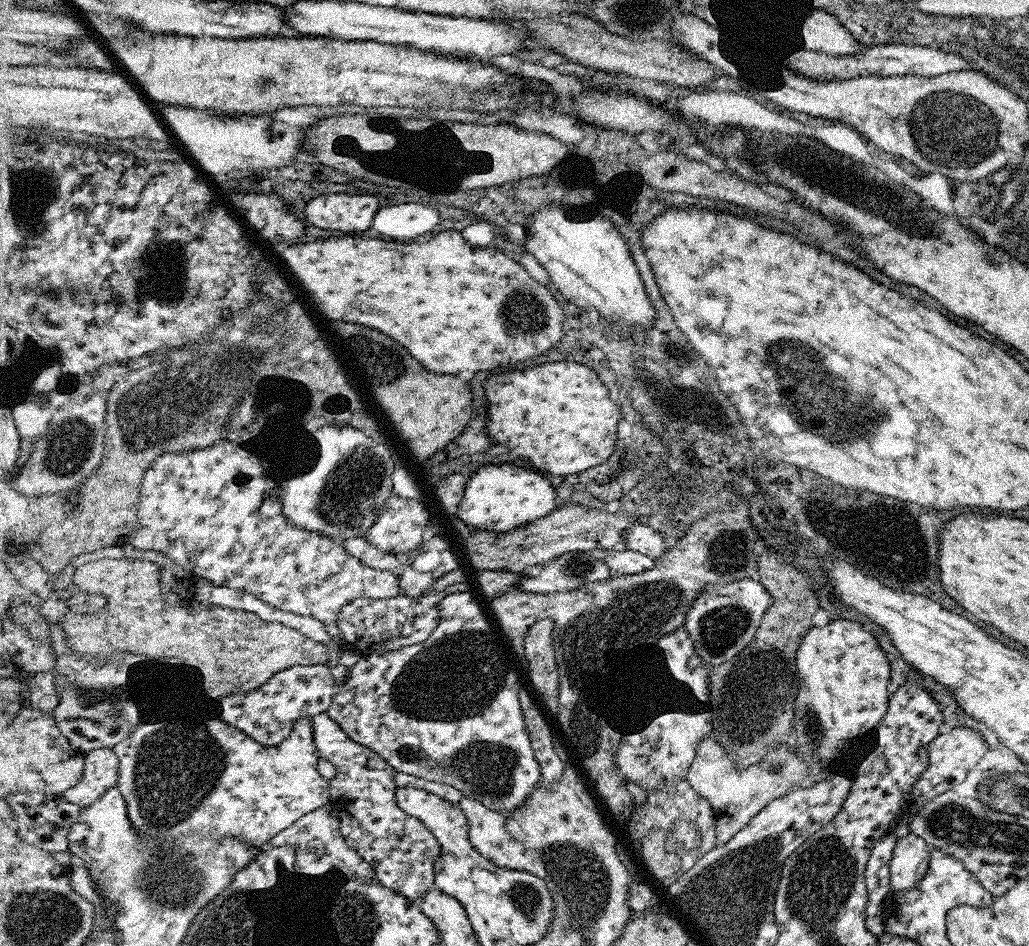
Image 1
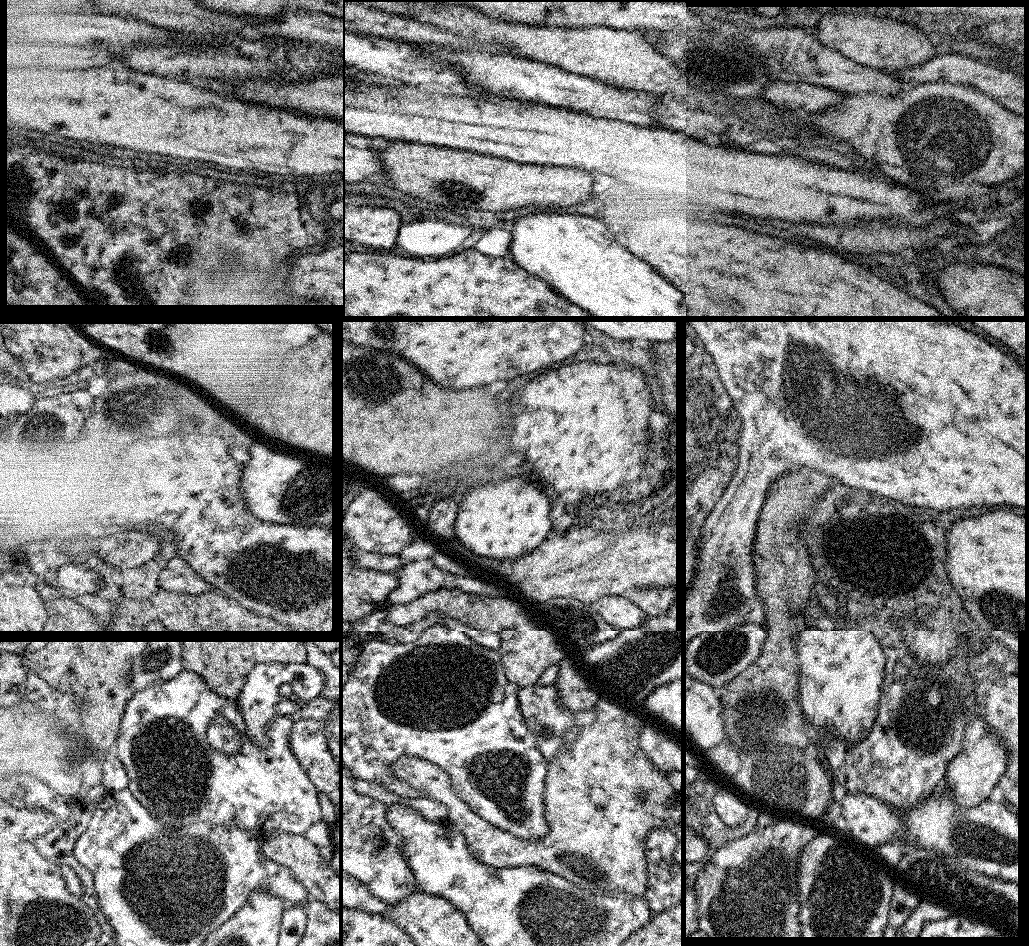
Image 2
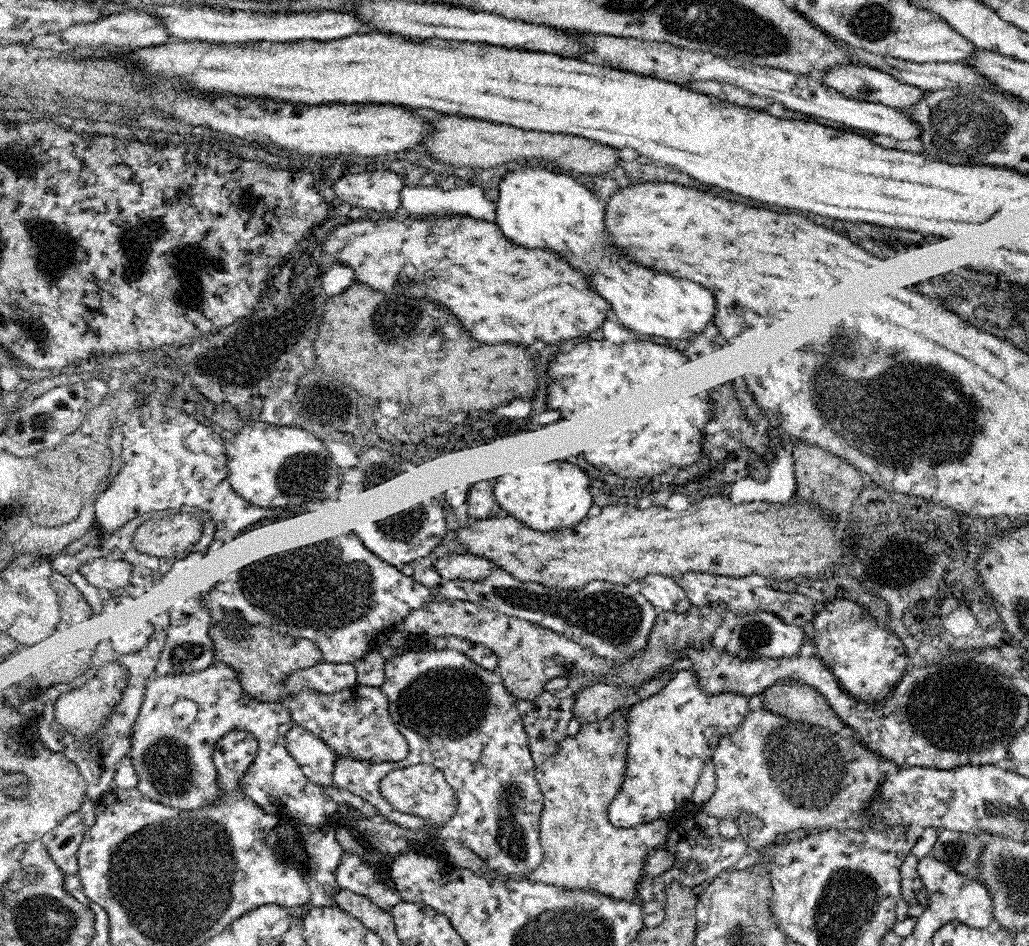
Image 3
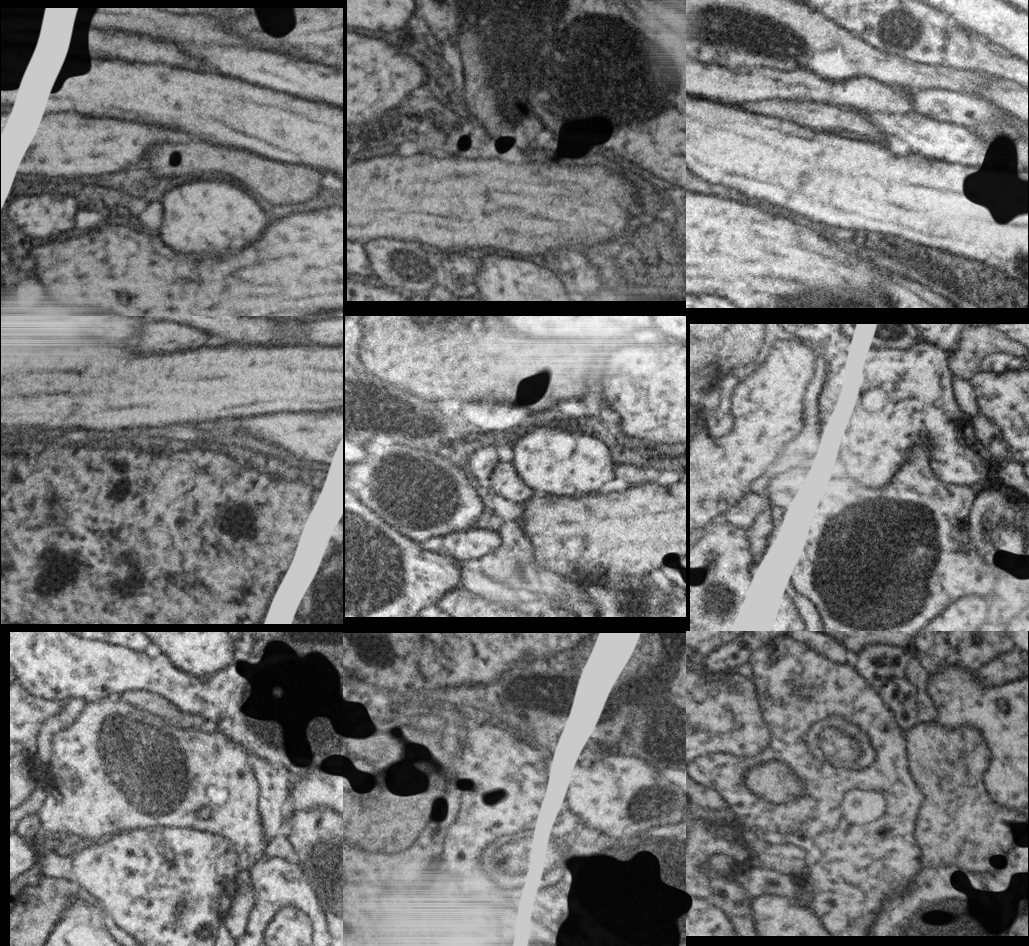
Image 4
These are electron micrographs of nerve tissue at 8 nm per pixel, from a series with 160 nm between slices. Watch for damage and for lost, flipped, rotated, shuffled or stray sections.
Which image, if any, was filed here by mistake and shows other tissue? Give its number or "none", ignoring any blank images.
none

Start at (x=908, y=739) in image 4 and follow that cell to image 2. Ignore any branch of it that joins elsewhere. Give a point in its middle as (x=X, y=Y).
(x=606, y=794)

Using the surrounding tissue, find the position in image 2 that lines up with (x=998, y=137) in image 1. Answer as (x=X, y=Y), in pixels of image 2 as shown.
(x=983, y=144)

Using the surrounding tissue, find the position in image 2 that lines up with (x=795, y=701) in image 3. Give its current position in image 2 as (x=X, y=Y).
(x=772, y=706)

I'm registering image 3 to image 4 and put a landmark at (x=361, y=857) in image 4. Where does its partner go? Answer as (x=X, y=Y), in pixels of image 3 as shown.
(x=25, y=533)

